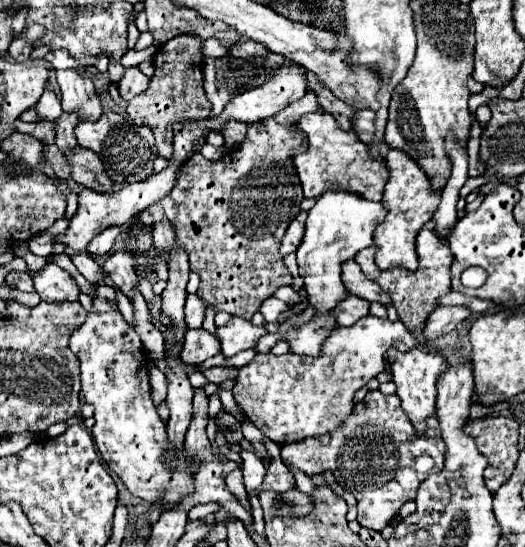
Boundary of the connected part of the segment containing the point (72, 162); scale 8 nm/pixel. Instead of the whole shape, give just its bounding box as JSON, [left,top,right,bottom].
[67,147,113,193]

